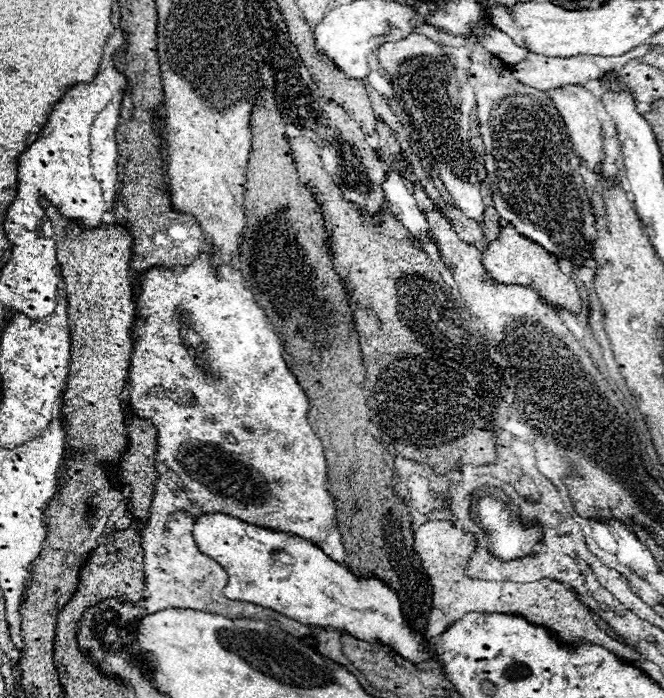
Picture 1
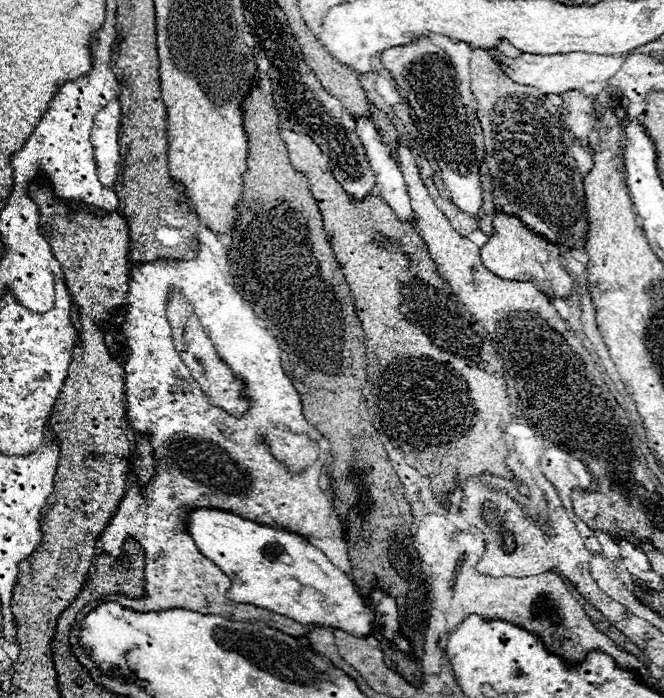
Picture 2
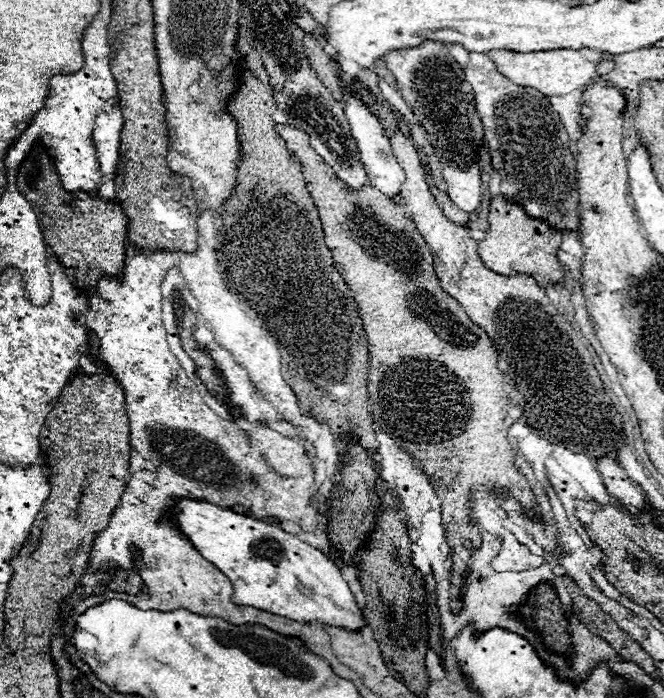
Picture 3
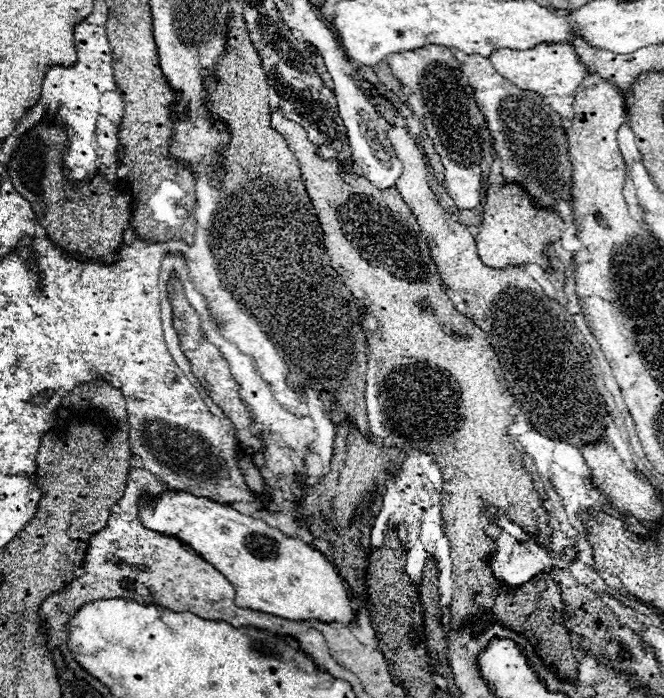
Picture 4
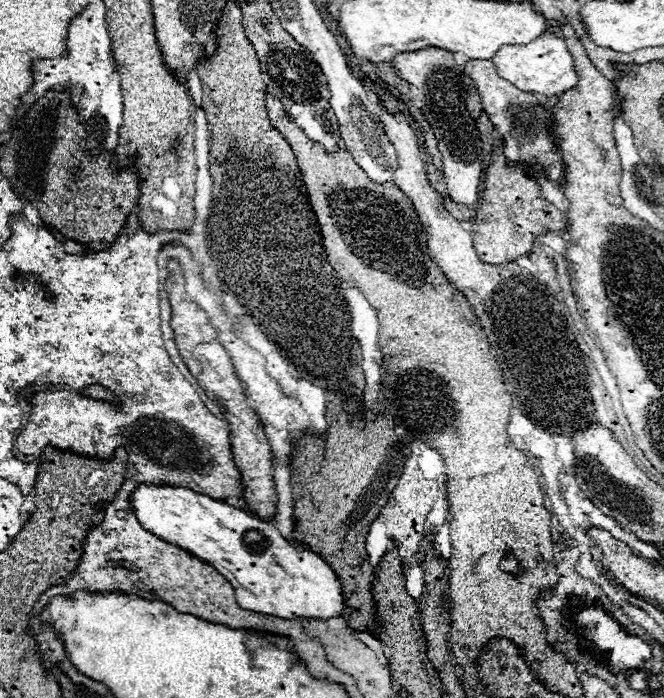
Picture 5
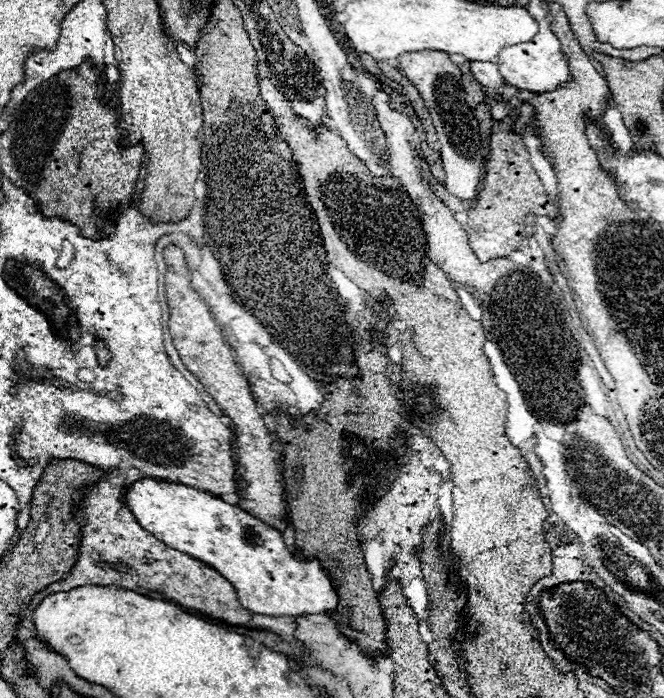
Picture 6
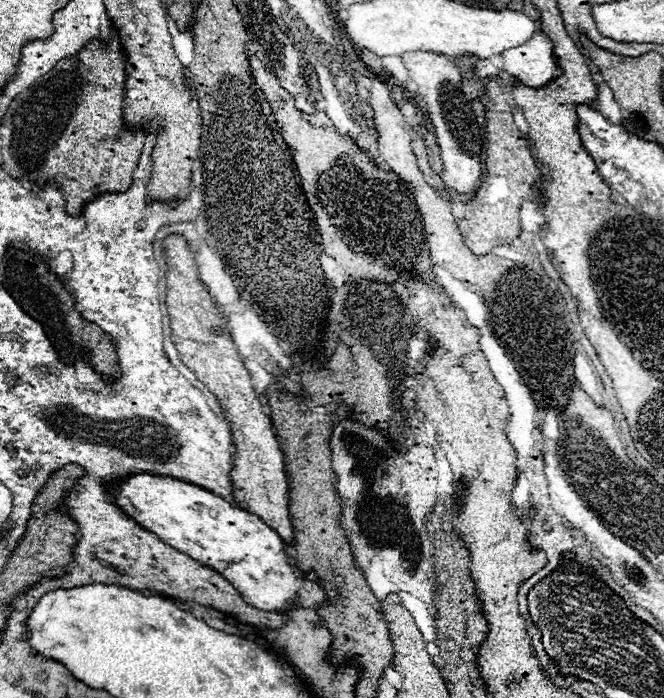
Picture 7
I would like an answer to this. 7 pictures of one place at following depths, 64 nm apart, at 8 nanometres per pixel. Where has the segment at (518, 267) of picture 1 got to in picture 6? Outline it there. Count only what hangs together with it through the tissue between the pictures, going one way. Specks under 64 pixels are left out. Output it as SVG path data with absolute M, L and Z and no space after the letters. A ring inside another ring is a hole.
M510 116L498 122L498 132L492 132L490 140L490 158L484 168L484 182L468 210L468 222L462 226L468 234L470 248L480 260L504 258L508 252L518 250L518 242L526 238L524 214L542 214L552 220L558 214L554 202L544 194L542 182L530 164L522 138L512 132Z

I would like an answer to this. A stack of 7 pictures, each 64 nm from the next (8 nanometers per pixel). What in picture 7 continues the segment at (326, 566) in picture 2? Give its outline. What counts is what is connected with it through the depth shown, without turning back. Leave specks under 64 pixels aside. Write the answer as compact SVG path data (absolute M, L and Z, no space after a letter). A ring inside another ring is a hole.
M132 474L126 476L118 486L112 486L116 506L128 514L138 526L156 534L162 542L178 548L190 558L198 560L220 572L248 604L268 612L286 608L288 600L300 594L300 606L316 608L324 602L324 592L314 582L314 572L306 578L296 578L294 568L288 562L282 538L266 526L258 516L248 514L240 508L232 508L220 496L168 476L158 474Z

